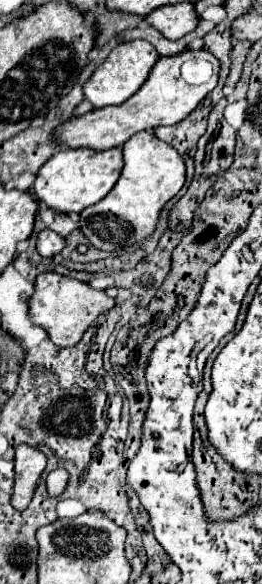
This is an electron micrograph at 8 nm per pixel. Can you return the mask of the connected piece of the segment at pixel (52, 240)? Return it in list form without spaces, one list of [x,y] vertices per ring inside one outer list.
[[[46,229],[46,231],[40,231],[36,249],[38,249],[38,253],[40,253],[42,257],[54,257],[54,255],[58,255],[58,253],[64,249],[64,245],[66,245],[66,243],[64,243],[64,239],[62,239],[58,233]]]

